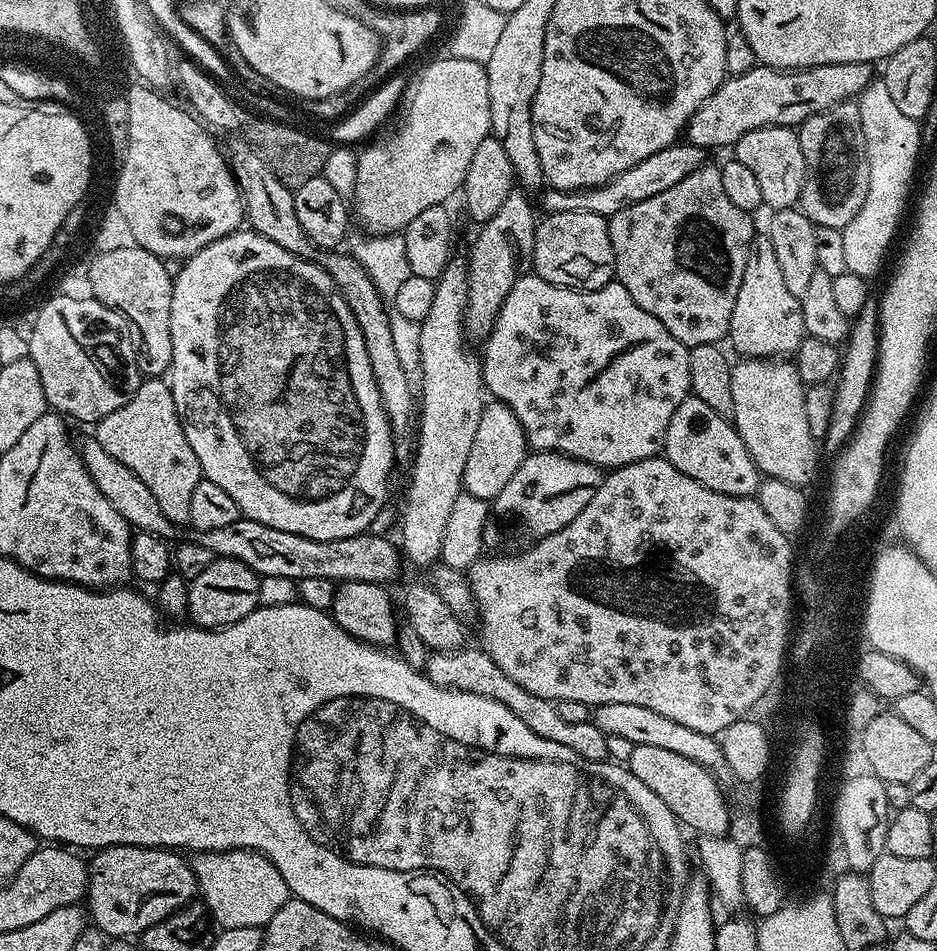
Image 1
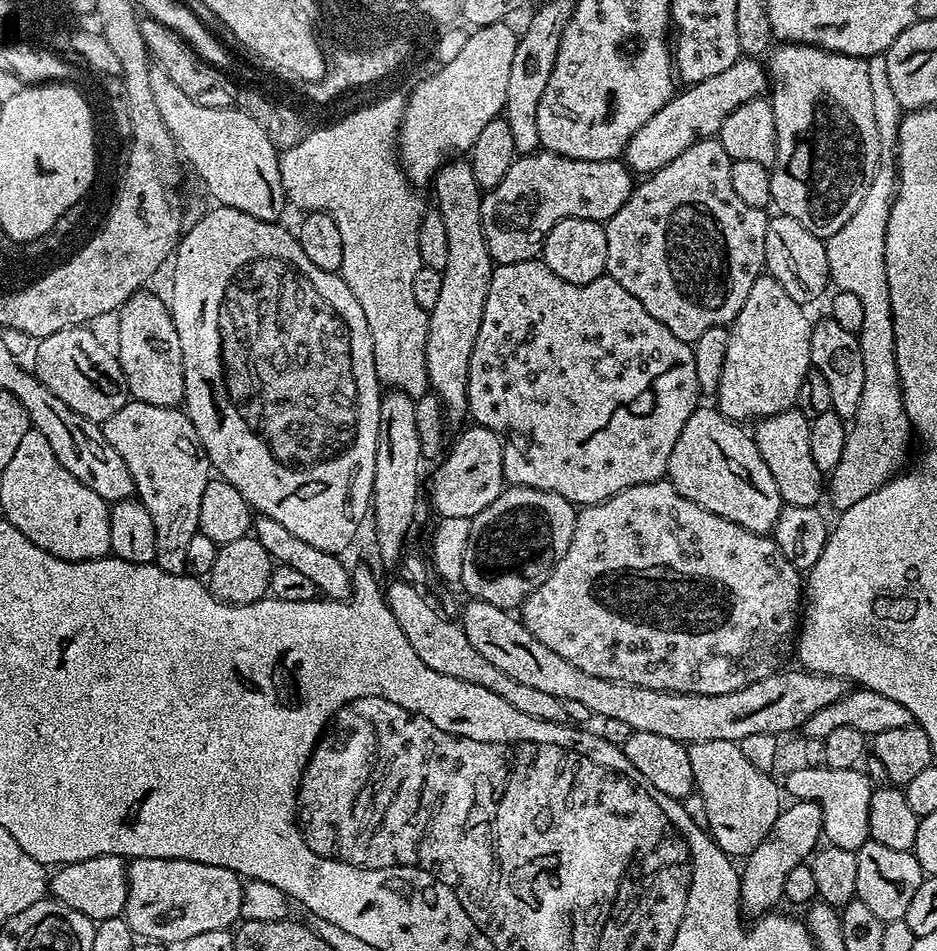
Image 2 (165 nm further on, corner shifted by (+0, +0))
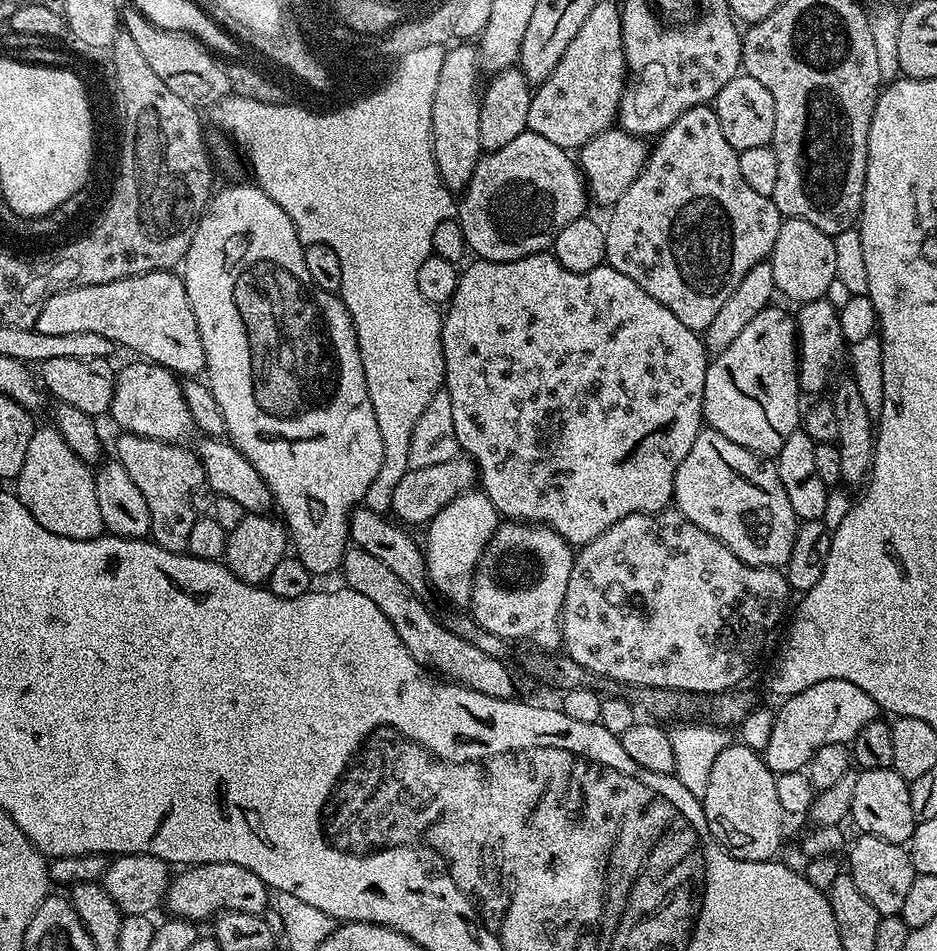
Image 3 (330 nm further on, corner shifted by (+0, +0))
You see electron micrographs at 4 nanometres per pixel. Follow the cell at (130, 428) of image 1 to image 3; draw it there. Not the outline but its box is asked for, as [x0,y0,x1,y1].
[115,432,205,552]

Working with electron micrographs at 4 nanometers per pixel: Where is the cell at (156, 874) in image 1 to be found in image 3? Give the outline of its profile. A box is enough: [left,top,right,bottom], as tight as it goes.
[166,864,270,921]

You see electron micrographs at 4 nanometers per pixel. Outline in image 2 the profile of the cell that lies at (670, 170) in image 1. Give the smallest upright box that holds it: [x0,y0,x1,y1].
[480,150,634,264]

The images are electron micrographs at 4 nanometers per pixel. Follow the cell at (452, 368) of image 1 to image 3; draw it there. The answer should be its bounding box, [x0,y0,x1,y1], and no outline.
[432,42,482,194]

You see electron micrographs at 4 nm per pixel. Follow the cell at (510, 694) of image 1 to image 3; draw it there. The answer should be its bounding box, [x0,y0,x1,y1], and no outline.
[339,546,517,700]

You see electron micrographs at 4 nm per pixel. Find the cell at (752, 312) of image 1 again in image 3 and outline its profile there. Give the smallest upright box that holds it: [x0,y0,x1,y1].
[703,306,802,458]

